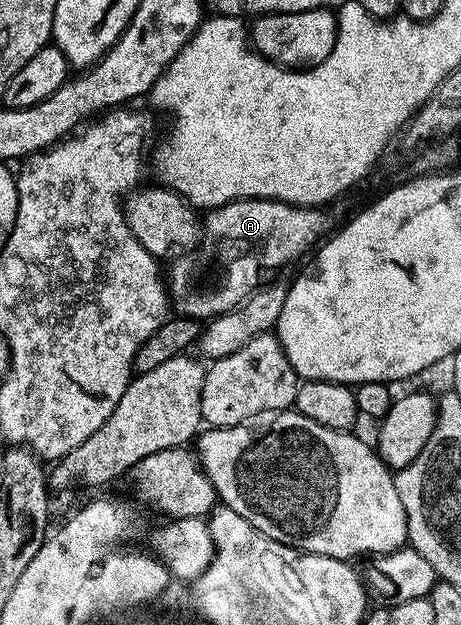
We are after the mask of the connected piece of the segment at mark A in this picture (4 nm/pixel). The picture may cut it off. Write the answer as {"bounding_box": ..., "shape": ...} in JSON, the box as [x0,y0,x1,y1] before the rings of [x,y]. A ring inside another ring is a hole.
{"bounding_box":[170,199,327,321],"shape":[[[238,199],[210,208],[201,223],[199,246],[170,264],[170,306],[180,316],[198,321],[232,311],[260,287],[266,271],[306,256],[324,238],[327,219],[323,213],[317,207],[294,207],[276,199]]]}

